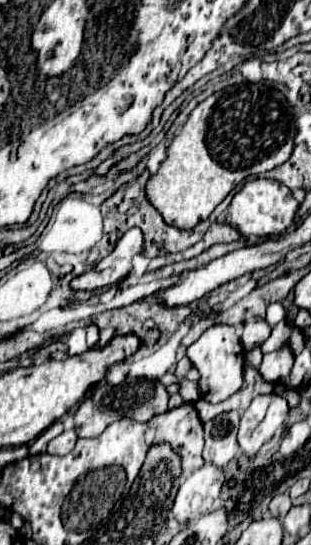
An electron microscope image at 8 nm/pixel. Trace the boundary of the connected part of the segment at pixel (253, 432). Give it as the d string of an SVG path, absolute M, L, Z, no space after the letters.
M261 394L243 412L237 442L245 456L253 458L259 448L273 438L273 434L285 424L289 404L281 394Z

